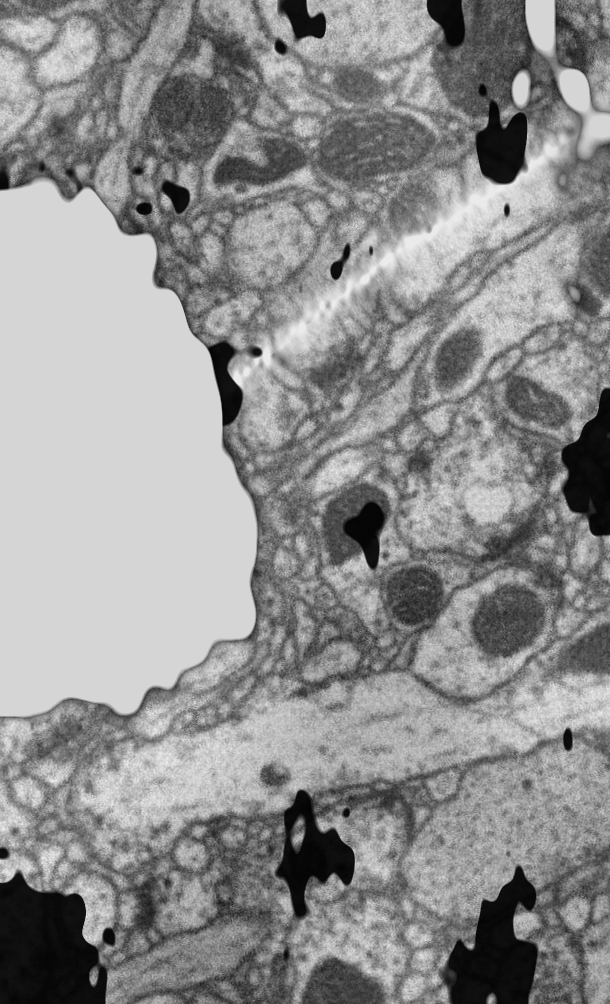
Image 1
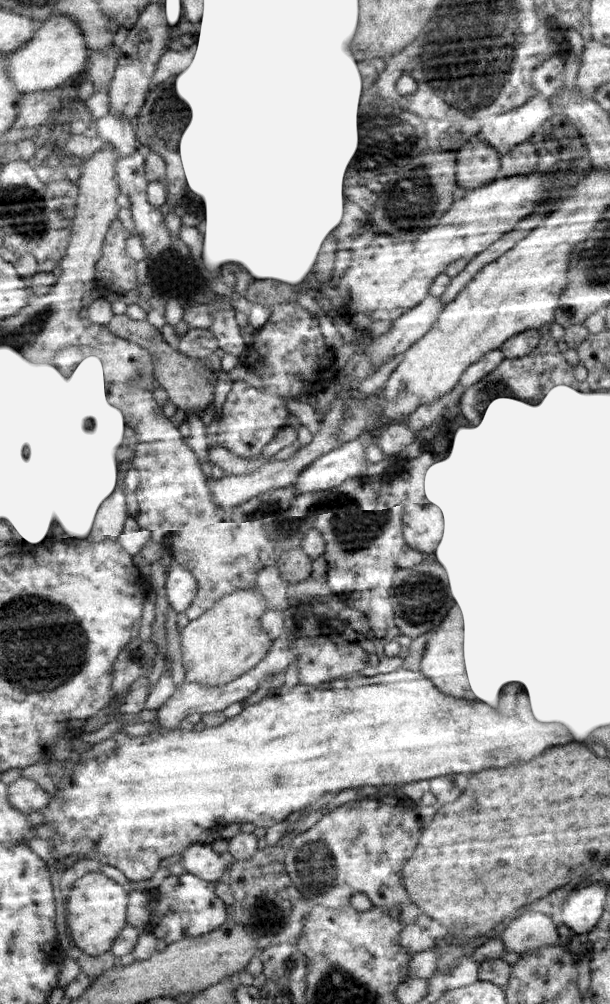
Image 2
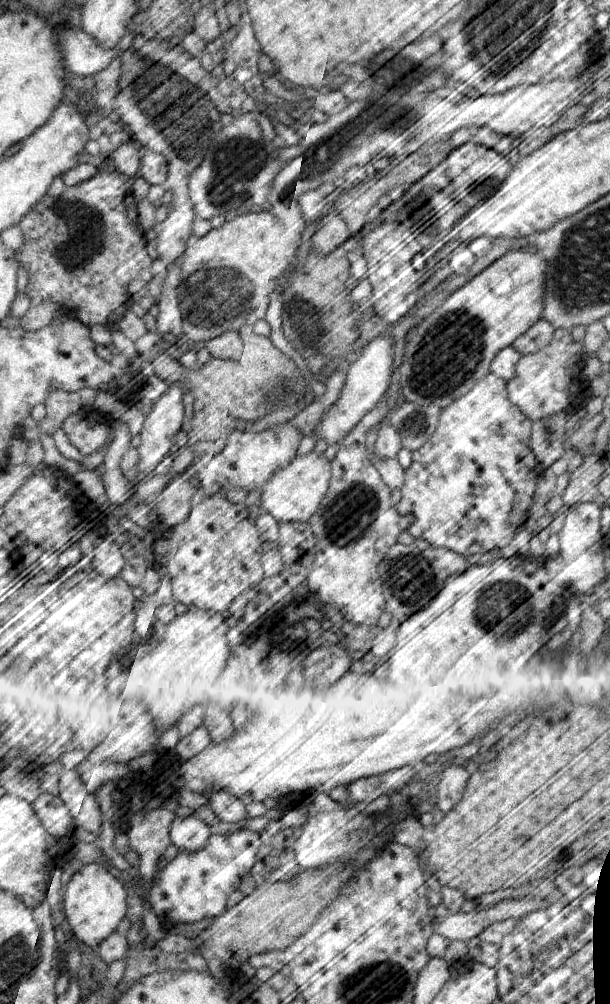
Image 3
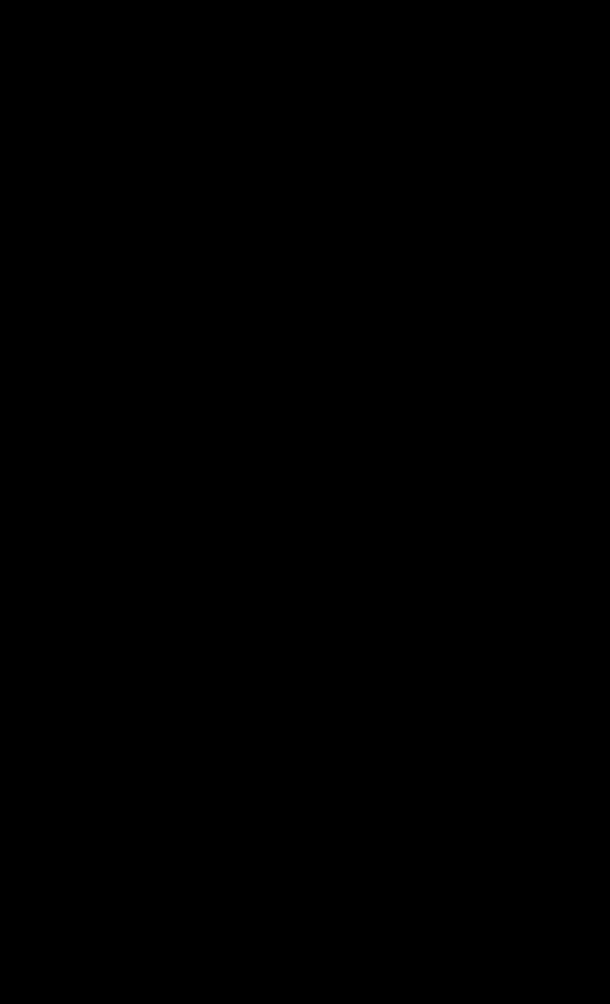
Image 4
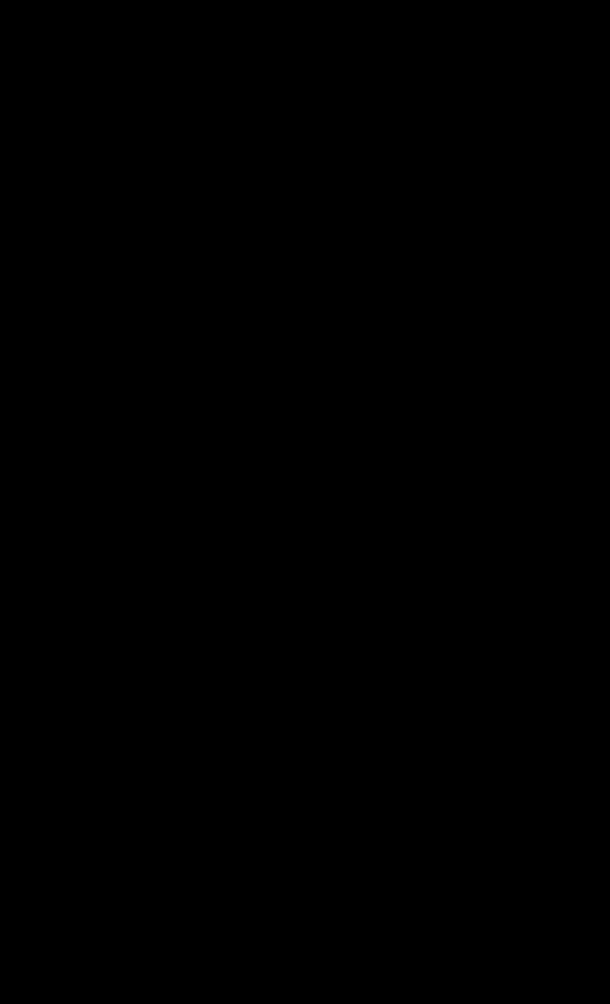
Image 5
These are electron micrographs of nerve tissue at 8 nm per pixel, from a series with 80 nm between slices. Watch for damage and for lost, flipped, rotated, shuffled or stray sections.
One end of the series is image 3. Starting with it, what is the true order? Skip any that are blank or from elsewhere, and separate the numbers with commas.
3, 1, 2

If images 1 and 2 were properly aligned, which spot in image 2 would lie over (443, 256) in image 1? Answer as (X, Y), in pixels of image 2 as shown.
(423, 265)

